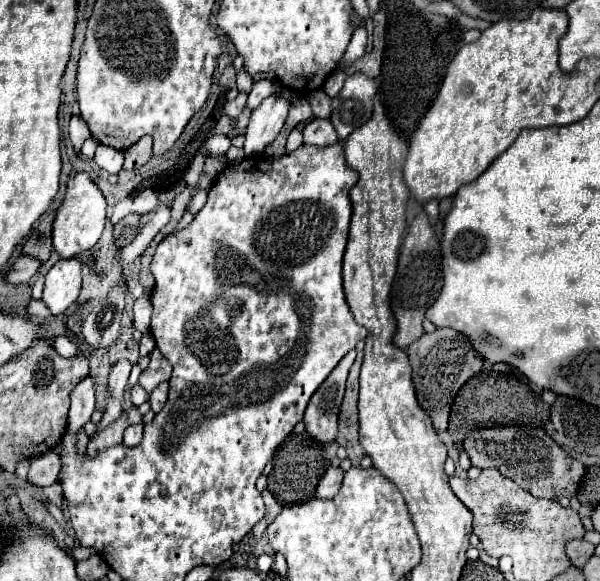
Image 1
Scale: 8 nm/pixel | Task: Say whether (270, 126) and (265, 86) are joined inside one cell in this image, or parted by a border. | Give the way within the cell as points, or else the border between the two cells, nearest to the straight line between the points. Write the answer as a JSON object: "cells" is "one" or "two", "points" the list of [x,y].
{"cells":"two","points":[[253,111],[256,111],[258,109],[258,106],[260,106],[260,104],[266,98],[275,95]]}

